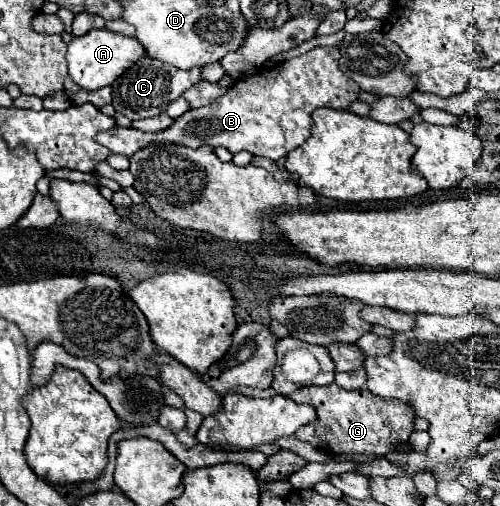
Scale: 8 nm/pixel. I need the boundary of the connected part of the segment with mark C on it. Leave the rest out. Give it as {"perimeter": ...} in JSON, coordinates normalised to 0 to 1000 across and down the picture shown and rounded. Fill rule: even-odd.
{"perimeter":[[[286,111],[222,166],[226,213],[230,213],[230,221],[238,221],[262,237],[286,237],[286,233],[314,229],[330,217],[330,209],[338,209],[370,178],[378,178],[382,170],[390,170],[402,158],[402,138],[406,138],[406,130],[394,130],[394,134],[386,130],[382,138],[362,138],[362,134],[330,126],[314,115]]]}

